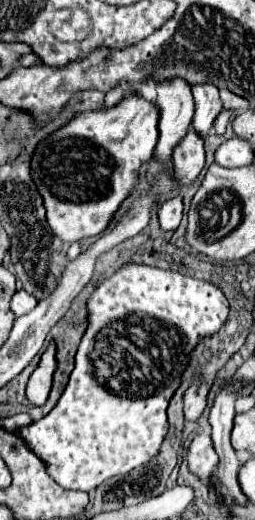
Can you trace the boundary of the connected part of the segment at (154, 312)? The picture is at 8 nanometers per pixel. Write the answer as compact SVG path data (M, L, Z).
M125 265L114 275L105 279L87 299L87 331L81 339L81 343L75 355L75 369L71 373L71 379L67 383L67 389L63 391L59 403L53 407L53 411L49 415L45 415L43 419L21 427L19 429L19 437L27 443L27 447L31 447L31 451L35 451L35 455L47 465L47 473L65 489L77 489L77 491L91 491L97 489L105 479L109 477L117 477L117 475L127 475L131 473L135 467L149 463L151 459L155 459L159 455L161 443L169 431L169 423L167 423L167 407L169 401L173 397L173 393L179 389L181 385L181 377L189 365L189 355L191 351L207 337L215 337L219 333L219 329L223 327L223 323L227 321L227 313L229 313L229 303L223 295L223 291L219 287L215 287L213 283L207 281L199 281L187 275L183 275L177 271L163 271L157 267L148 265Z

